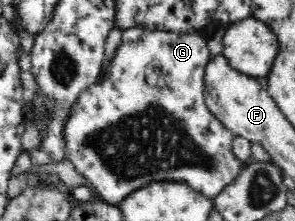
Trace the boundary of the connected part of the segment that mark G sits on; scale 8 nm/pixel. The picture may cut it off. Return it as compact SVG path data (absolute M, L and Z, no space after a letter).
M134 24L129 28L122 29L122 45L116 51L116 57L112 61L112 67L108 69L106 79L102 83L96 82L91 84L86 91L80 93L78 99L72 104L66 123L64 123L64 129L62 129L62 142L64 142L67 158L74 164L79 175L86 179L90 188L95 188L98 191L98 195L105 202L118 205L136 191L156 181L182 181L196 189L198 193L215 198L228 185L234 184L234 181L237 181L245 166L244 162L233 153L233 140L235 136L228 132L218 119L214 118L203 98L205 67L212 58L210 53L208 37L206 37L206 33L202 31L202 28L192 28L185 32L178 30L176 32L176 30L150 30L144 24Z

